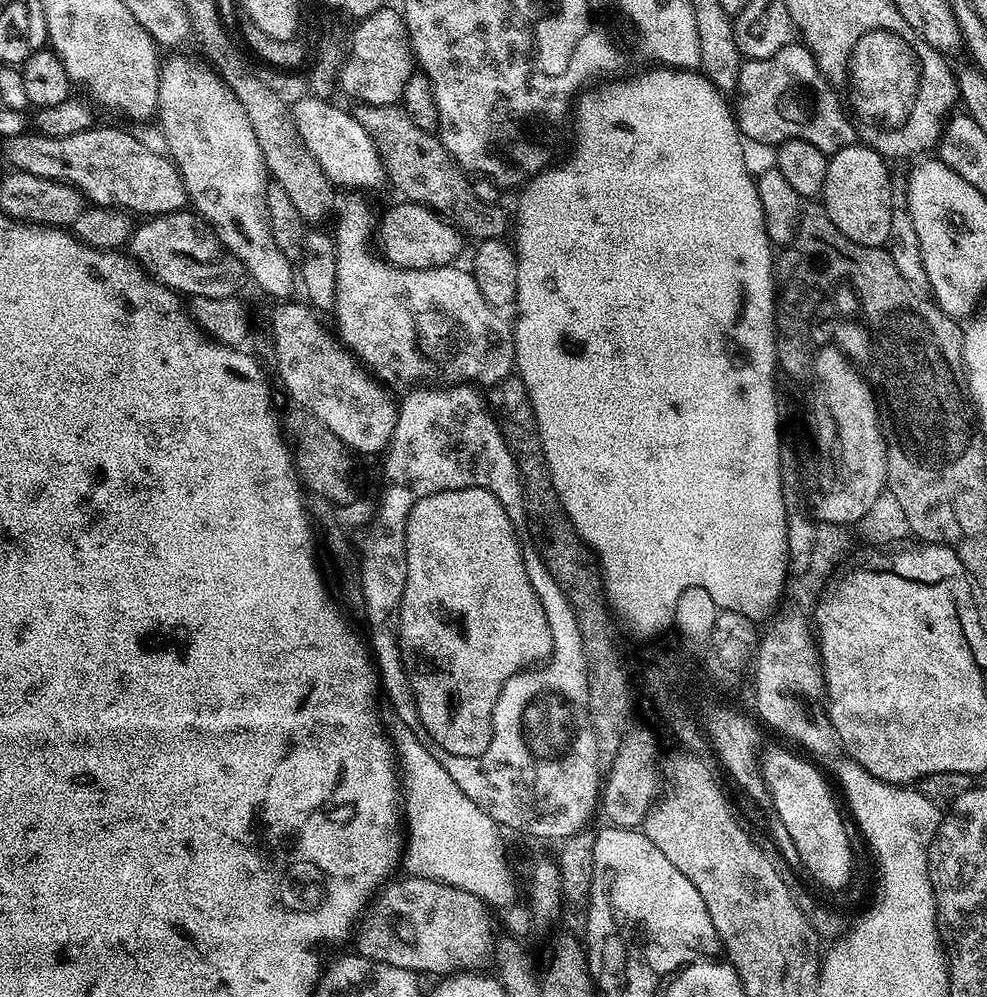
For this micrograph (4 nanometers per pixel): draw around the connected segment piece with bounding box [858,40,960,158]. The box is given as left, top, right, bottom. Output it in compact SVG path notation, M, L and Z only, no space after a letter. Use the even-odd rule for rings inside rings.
M924 40L918 44L918 52L924 64L924 81L922 84L922 92L920 92L920 100L914 108L914 116L910 120L910 124L896 134L888 134L886 140L876 140L874 134L866 134L866 132L859 132L858 136L861 141L865 138L870 138L868 147L877 152L878 155L885 158L891 156L916 156L919 152L928 152L937 147L940 143L940 133L944 130L946 117L953 111L954 106L957 107L959 97L959 86L956 82L956 72L951 68L948 69L948 64L943 55L937 52L935 48L931 48ZM952 108L952 109L951 109ZM914 122L914 124L912 124Z

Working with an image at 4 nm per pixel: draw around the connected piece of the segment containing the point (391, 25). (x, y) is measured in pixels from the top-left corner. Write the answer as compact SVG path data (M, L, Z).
M385 6L383 8L379 8L370 15L363 17L357 24L359 24L353 34L352 38L348 40L348 47L346 50L346 55L343 61L343 64L339 67L338 77L340 76L340 86L341 88L350 96L356 98L355 101L363 104L370 104L374 106L392 106L401 101L401 96L403 94L403 90L405 90L405 85L407 84L409 78L414 73L414 57L411 51L411 48L408 44L408 32L405 30L403 19L400 14L395 10L390 10L391 7Z

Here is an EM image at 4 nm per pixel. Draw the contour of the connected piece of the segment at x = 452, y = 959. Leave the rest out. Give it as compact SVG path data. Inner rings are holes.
M411 875L405 879L393 879L375 893L354 929L355 951L402 970L433 972L436 978L461 970L487 969L484 967L493 963L498 939L497 933L492 933L489 905L466 890L440 881Z

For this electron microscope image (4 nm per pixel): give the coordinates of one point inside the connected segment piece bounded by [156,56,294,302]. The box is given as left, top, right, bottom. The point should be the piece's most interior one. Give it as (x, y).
(211, 140)

